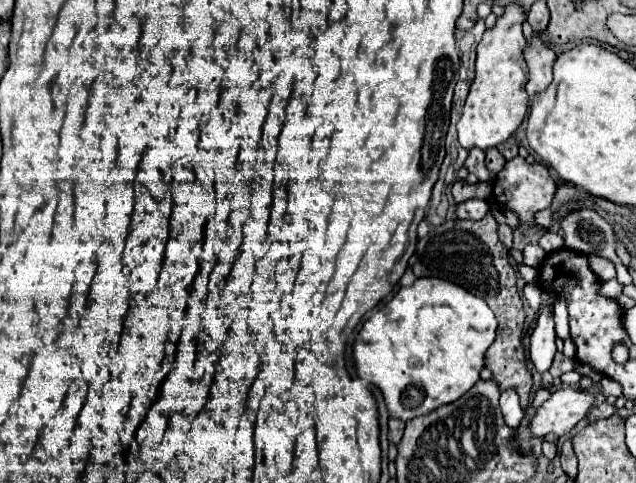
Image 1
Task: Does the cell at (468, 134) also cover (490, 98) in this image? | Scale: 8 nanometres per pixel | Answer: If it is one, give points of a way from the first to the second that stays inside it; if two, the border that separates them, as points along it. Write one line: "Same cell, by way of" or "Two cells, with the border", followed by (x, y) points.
Same cell, by way of (468, 131), (487, 120)

